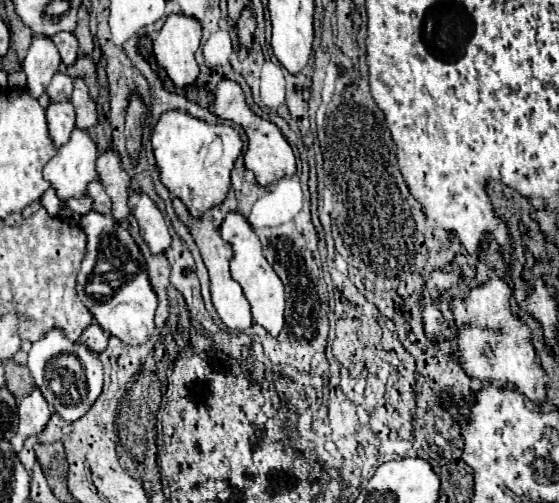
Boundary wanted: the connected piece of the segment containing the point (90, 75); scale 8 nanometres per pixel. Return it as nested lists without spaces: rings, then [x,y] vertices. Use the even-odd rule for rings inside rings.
[[[80,56],[76,60],[74,66],[68,66],[68,76],[74,80],[74,78],[82,78],[86,84],[88,84],[88,92],[90,92],[90,98],[96,100],[98,96],[98,86],[96,86],[96,66],[92,62],[90,56]]]

